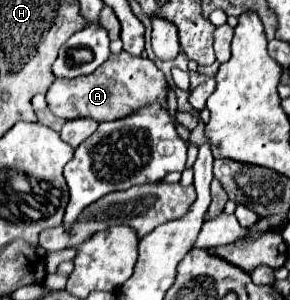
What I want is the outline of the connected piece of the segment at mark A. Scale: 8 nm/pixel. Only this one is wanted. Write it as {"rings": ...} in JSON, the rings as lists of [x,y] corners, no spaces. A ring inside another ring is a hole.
{"rings":[[[123,50],[121,54],[111,54],[107,62],[89,76],[57,78],[47,90],[47,104],[55,116],[65,120],[93,118],[97,122],[107,122],[125,118],[147,104],[161,104],[167,110],[167,92],[169,84],[153,60],[145,56],[131,56]]]}

